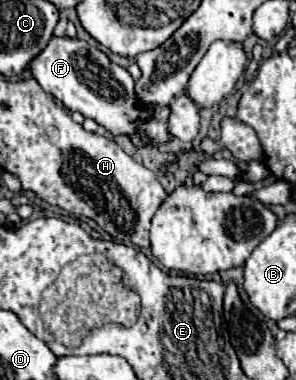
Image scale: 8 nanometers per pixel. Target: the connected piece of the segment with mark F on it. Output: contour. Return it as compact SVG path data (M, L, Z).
M53 37L39 57L33 59L31 73L37 83L51 93L57 101L63 103L69 111L79 111L81 115L95 119L113 135L135 135L141 133L143 141L149 145L163 145L173 139L169 133L169 107L157 105L139 105L135 93L135 79L127 69L111 63L105 53L89 45L87 41Z

